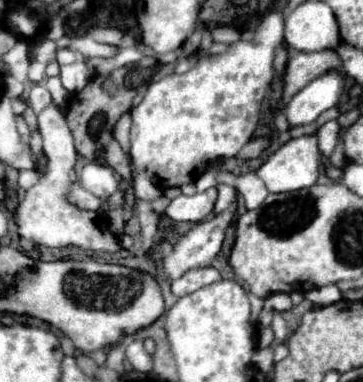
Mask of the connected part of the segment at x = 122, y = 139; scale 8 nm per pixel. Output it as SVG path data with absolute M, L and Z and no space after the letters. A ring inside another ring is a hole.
M126 113L118 120L117 124L115 125L113 131L112 131L112 137L114 137L114 141L118 141L118 145L122 147L122 151L124 151L124 155L126 155L126 161L130 163L130 179L125 180L132 180L132 177L134 175L134 169L137 166L134 161L132 161L132 151L130 151L130 129L131 129L131 116L130 113Z

